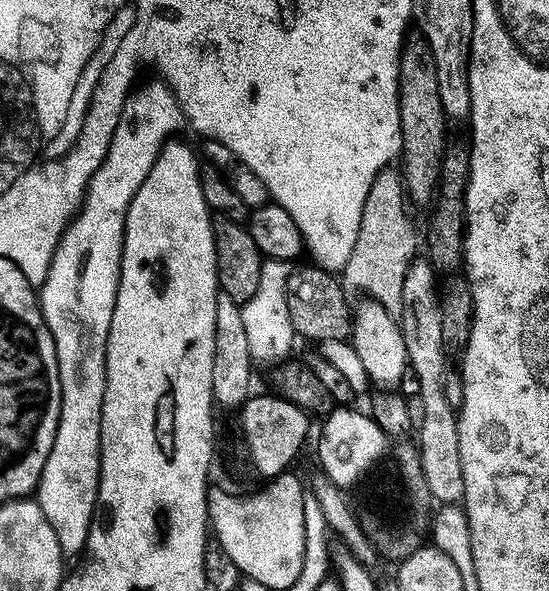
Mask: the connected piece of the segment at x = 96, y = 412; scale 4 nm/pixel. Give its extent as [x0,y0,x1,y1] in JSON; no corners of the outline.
[34,79,185,554]

